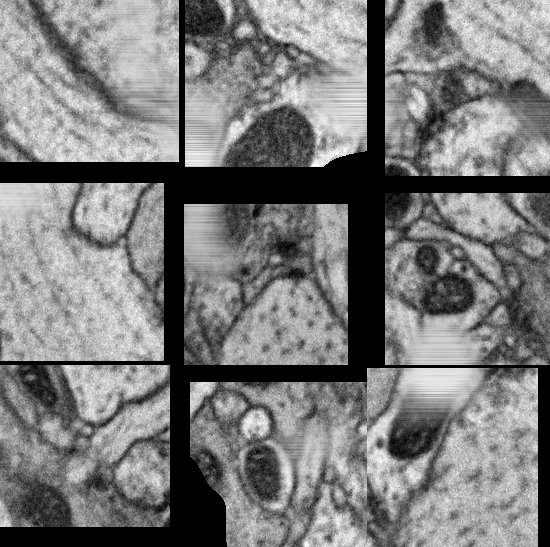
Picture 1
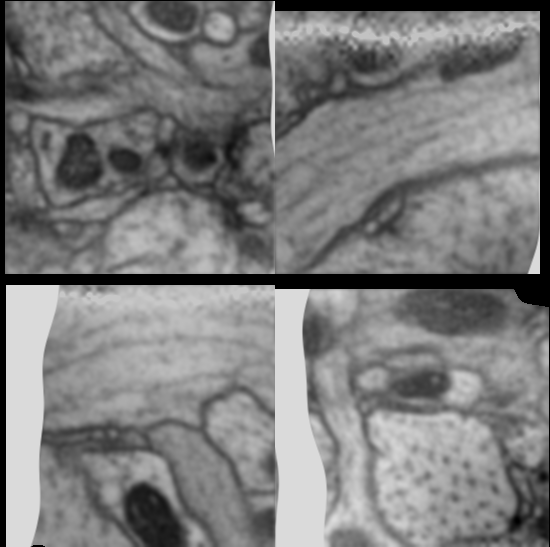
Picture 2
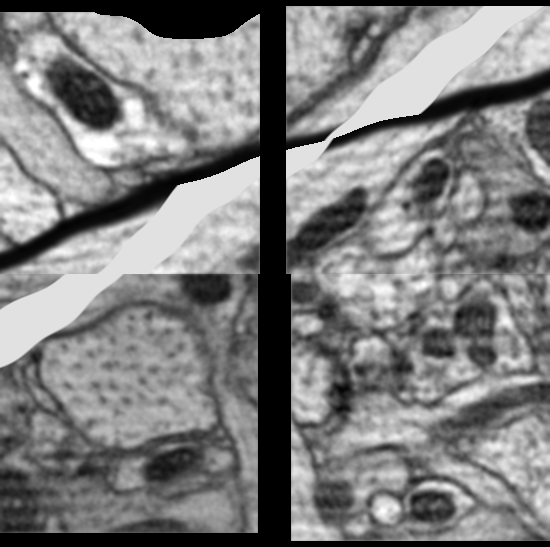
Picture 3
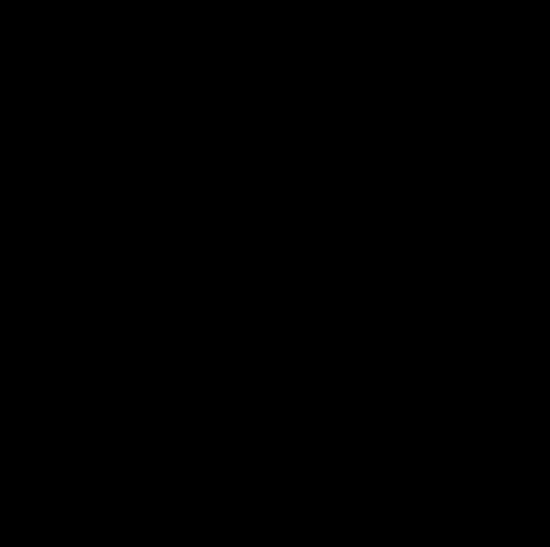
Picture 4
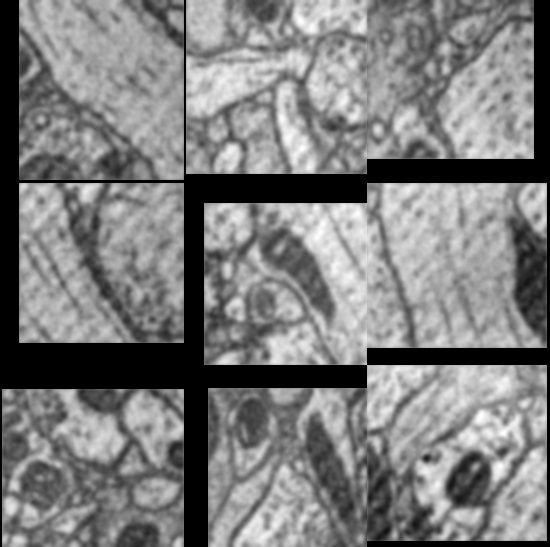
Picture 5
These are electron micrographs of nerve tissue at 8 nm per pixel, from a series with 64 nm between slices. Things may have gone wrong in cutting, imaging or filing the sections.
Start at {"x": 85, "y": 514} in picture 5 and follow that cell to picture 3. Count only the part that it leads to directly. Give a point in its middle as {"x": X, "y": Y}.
{"x": 518, "y": 290}

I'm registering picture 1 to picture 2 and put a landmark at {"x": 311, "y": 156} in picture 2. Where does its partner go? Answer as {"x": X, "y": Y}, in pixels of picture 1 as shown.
{"x": 318, "y": 18}

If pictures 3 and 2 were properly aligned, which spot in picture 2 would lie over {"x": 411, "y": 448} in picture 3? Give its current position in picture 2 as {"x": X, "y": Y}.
{"x": 178, "y": 75}

